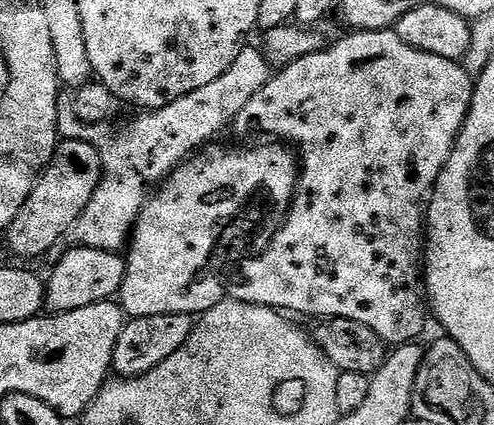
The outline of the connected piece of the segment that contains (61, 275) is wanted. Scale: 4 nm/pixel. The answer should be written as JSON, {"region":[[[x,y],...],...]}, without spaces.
{"region":[[[69,247],[45,281],[45,309],[56,315],[79,311],[79,307],[91,307],[91,303],[116,298],[124,282],[125,257],[120,252]]]}

